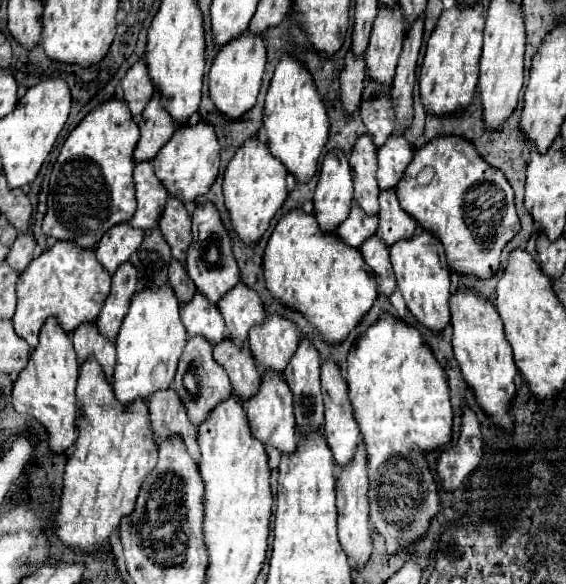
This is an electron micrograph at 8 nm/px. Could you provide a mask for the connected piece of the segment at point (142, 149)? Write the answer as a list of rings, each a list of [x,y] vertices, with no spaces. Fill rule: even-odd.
[[[157,92],[145,106],[145,110],[139,116],[139,128],[141,128],[141,138],[135,148],[135,160],[153,160],[159,152],[159,148],[173,136],[175,132],[175,122],[161,110],[161,102],[157,102]]]

